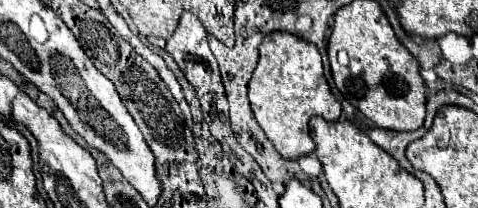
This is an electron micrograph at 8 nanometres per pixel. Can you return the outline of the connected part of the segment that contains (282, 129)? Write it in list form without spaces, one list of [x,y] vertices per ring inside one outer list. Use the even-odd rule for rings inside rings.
[[[271,32],[263,38],[259,52],[259,64],[249,80],[249,102],[253,114],[275,150],[287,160],[297,160],[315,150],[315,144],[309,138],[309,120],[321,116],[327,122],[335,122],[341,116],[341,104],[331,94],[323,76],[321,54],[315,44],[289,32]]]

